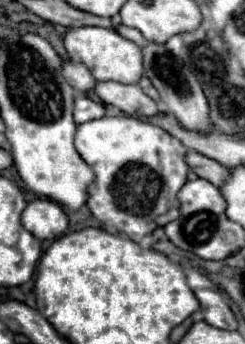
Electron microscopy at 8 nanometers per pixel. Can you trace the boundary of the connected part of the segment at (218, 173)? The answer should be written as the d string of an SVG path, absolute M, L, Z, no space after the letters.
M188 152L188 154L184 156L184 160L186 160L186 164L188 164L188 168L190 168L192 172L196 172L200 178L212 182L212 184L218 186L218 188L220 188L222 182L226 180L228 170L226 170L222 164L218 164L216 160L204 156L204 154Z

